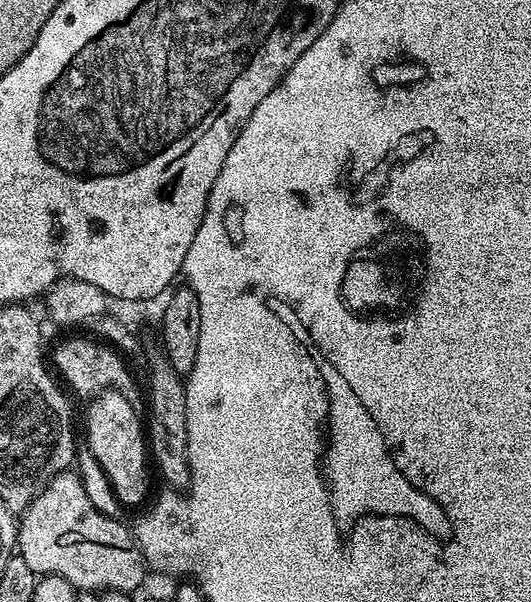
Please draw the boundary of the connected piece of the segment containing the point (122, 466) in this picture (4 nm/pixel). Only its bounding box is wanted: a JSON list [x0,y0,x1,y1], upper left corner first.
[87,390,149,507]

